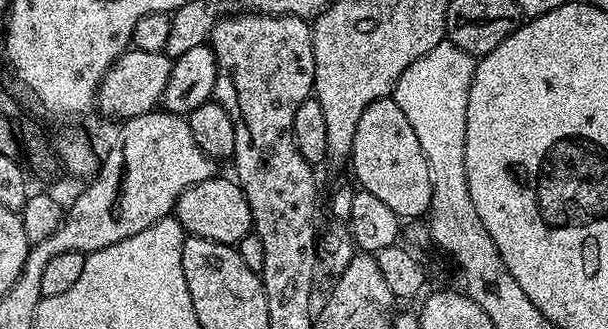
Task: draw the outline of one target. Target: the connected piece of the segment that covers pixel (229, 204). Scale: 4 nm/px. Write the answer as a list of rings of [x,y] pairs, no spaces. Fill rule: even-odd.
[[[214,176],[181,193],[175,207],[175,218],[185,229],[186,235],[236,247],[237,243],[250,234],[253,230],[253,217],[247,196],[241,191],[240,185],[232,177],[229,178]]]

